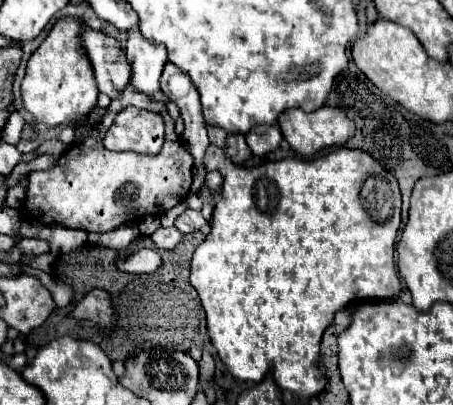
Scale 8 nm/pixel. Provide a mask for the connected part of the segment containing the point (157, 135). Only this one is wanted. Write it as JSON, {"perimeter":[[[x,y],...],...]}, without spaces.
{"perimeter":[[[126,107],[114,119],[104,137],[104,147],[110,151],[134,151],[156,155],[165,141],[164,120],[160,114],[136,107]]]}

